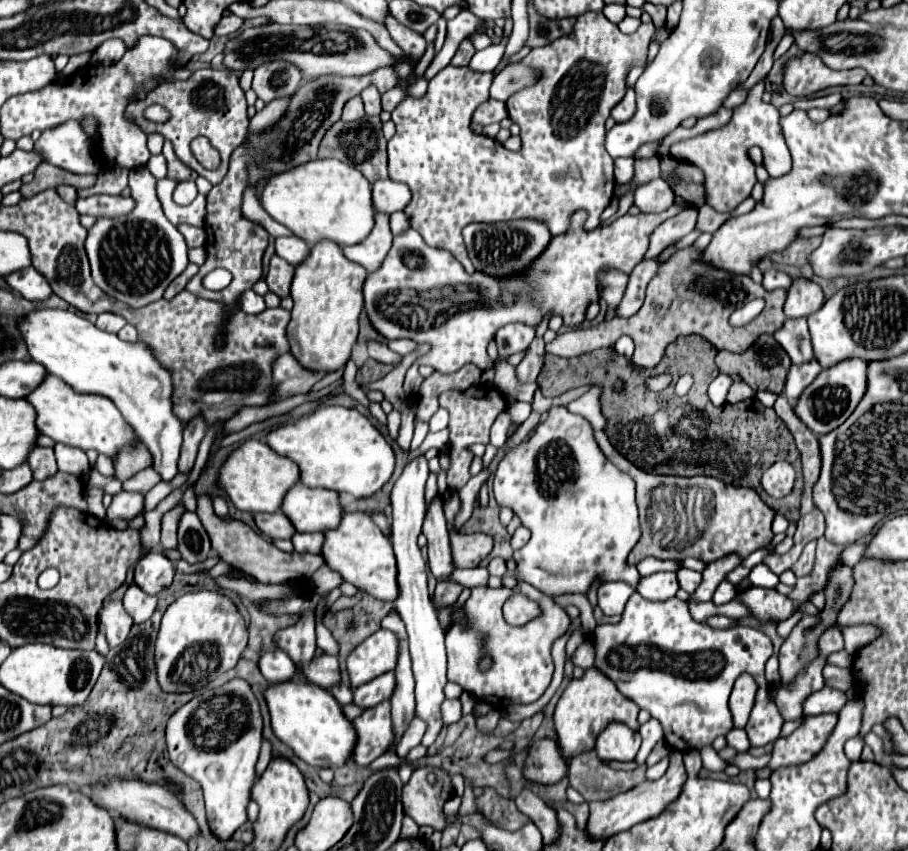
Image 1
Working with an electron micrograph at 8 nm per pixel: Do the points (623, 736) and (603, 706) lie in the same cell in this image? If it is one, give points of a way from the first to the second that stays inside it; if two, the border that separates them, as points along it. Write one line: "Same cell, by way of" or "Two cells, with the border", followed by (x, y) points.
Two cells, with the border (595, 751), (595, 743), (598, 739), (598, 736), (609, 726), (609, 723), (612, 723), (613, 721), (629, 726), (634, 732), (639, 732)

